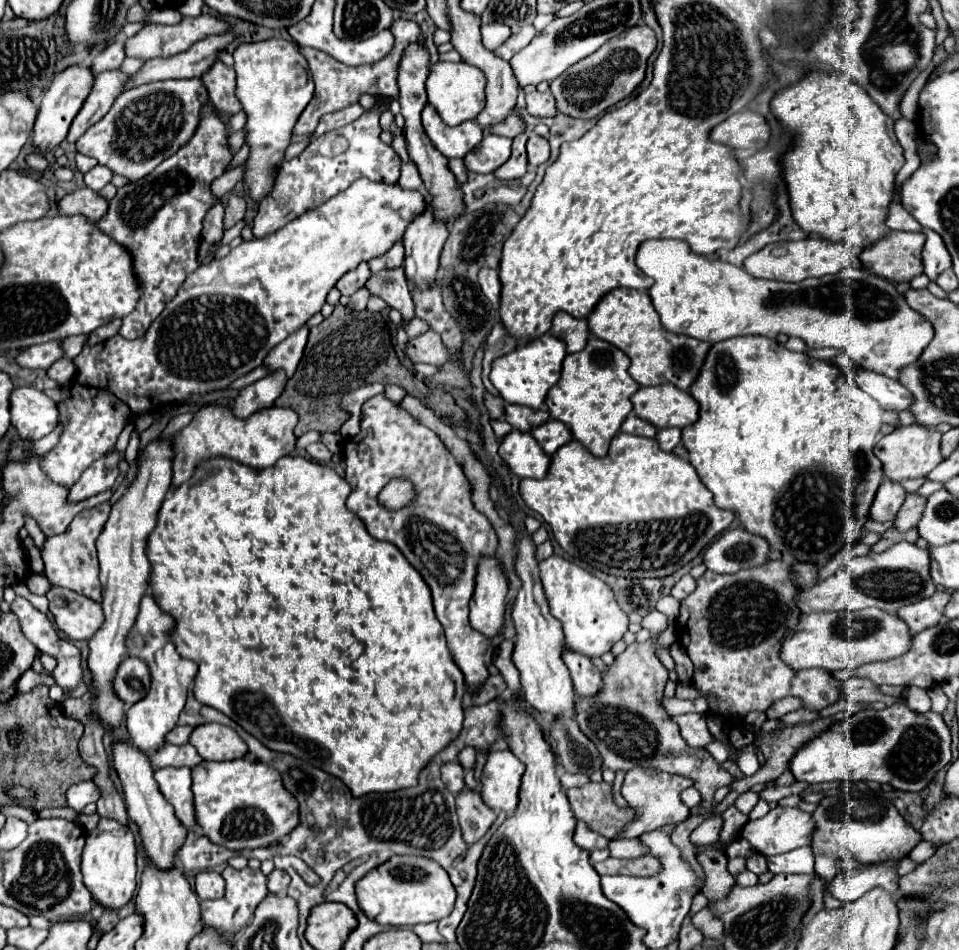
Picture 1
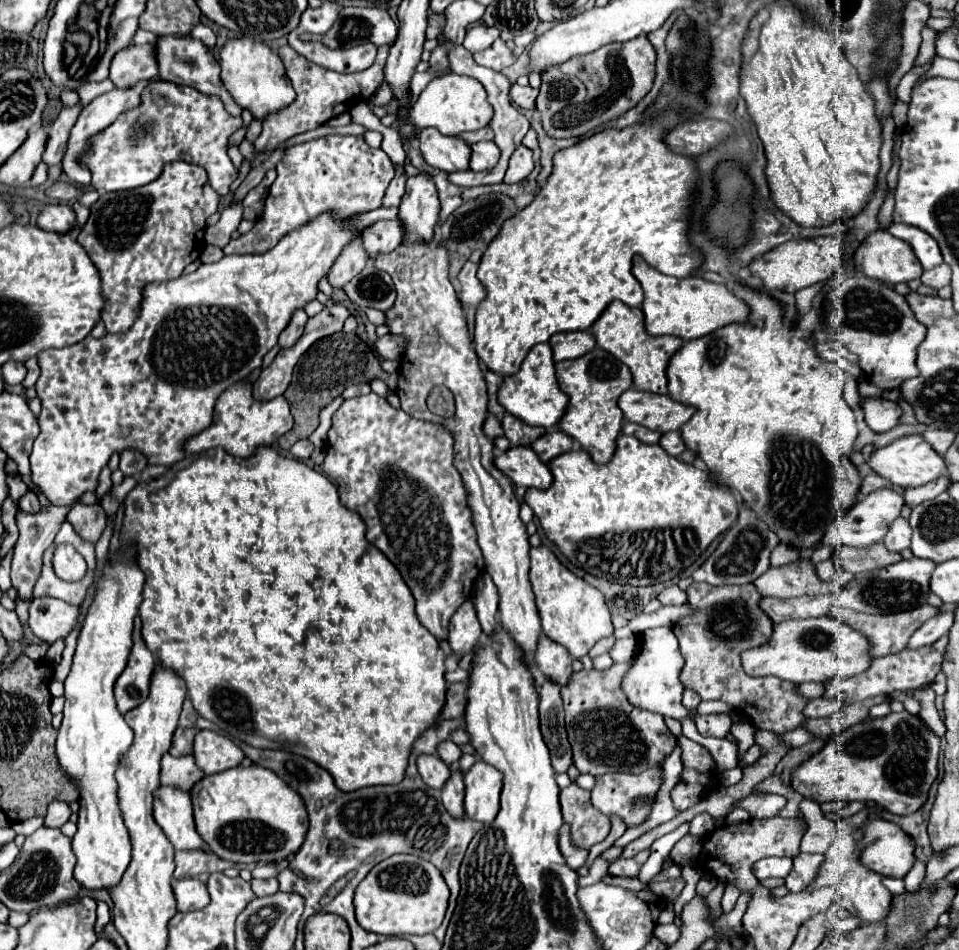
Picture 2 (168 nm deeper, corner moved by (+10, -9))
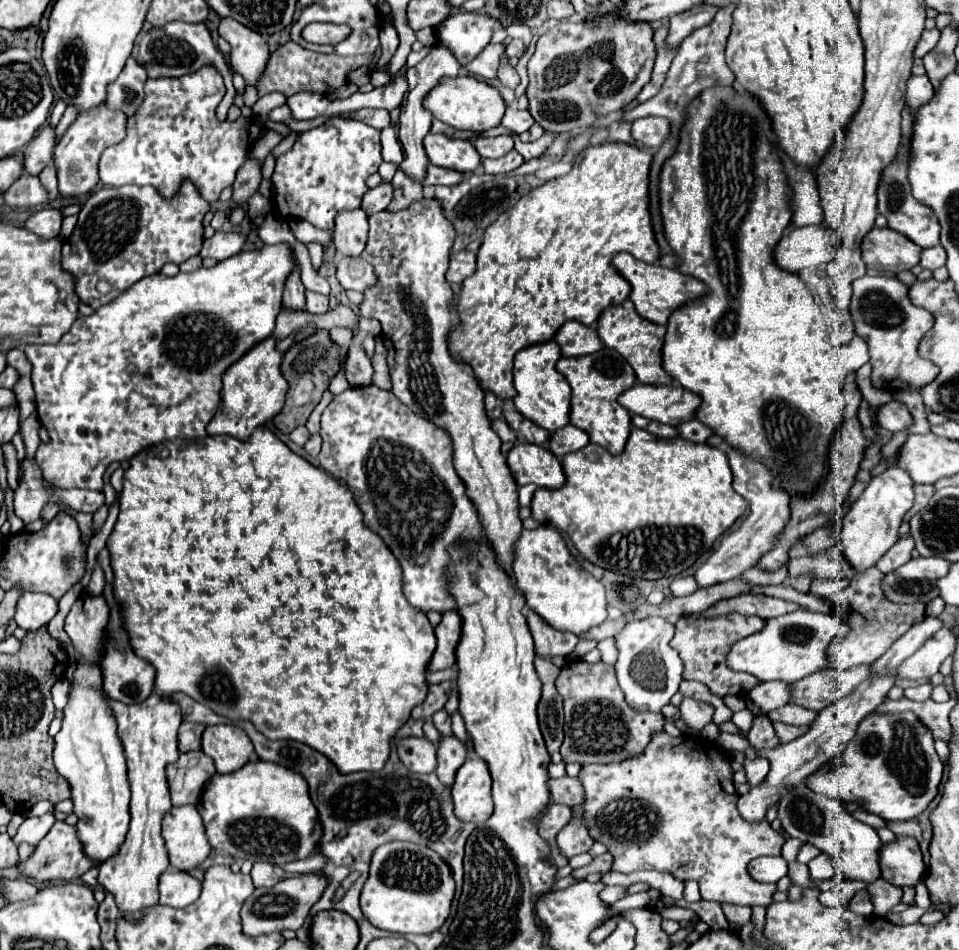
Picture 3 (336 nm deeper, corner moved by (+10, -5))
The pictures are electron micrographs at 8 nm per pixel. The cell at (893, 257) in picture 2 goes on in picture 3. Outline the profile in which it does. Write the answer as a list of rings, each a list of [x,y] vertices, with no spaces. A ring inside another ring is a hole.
[[[875,227],[861,241],[861,257],[869,269],[897,275],[899,271],[909,271],[919,265],[921,249],[889,227]]]

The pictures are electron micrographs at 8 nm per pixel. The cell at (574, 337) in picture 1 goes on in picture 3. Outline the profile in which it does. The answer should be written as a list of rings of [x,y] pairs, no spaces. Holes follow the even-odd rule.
[[[567,321],[553,337],[553,341],[561,347],[561,355],[577,357],[589,355],[603,347],[595,329],[581,325],[579,321]]]

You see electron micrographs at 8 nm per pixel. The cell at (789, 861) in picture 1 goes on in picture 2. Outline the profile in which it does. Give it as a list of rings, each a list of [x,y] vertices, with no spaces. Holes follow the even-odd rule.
[[[769,857],[769,859],[761,859],[753,865],[753,875],[763,881],[769,877],[787,877],[789,871],[793,869],[793,861],[789,857]]]

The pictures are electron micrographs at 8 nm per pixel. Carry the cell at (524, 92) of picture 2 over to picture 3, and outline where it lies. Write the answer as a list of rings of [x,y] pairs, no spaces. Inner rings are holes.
[[[503,57],[503,59],[501,59],[501,65],[499,65],[499,81],[501,81],[505,87],[509,87],[509,89],[515,89],[515,87],[519,85],[519,75],[517,75],[517,71],[509,65],[507,57]]]

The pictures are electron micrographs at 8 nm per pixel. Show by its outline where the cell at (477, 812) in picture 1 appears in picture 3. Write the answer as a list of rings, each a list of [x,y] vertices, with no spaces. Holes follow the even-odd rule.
[[[443,737],[437,749],[437,759],[439,759],[439,765],[435,773],[445,787],[451,787],[455,781],[457,769],[467,759],[467,749],[457,737]]]

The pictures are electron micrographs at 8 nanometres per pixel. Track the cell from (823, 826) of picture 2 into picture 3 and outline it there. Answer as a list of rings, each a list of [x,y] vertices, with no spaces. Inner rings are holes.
[[[755,759],[755,761],[745,761],[745,771],[747,771],[747,783],[751,787],[757,787],[765,781],[765,777],[770,770],[767,759]]]

